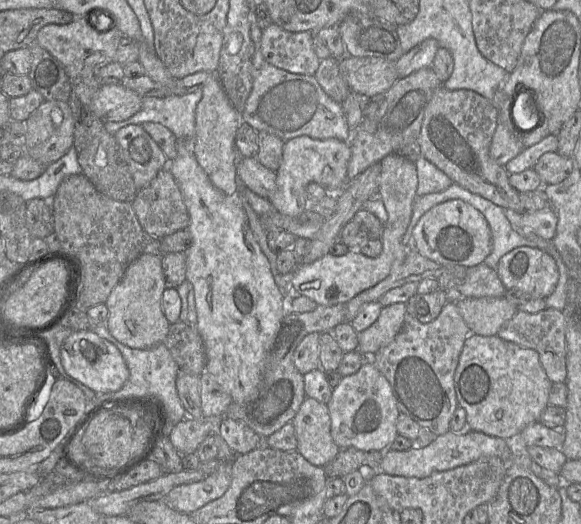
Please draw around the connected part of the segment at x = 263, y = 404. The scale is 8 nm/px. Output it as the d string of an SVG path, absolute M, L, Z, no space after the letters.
M346 304L318 305L313 311L305 313L286 312L273 346L264 360L263 376L255 393L242 403L232 402L224 417L243 423L261 437L266 438L291 422L307 397L304 389L304 375L293 363L296 347L310 333L332 332L338 324L345 322L345 317Z

